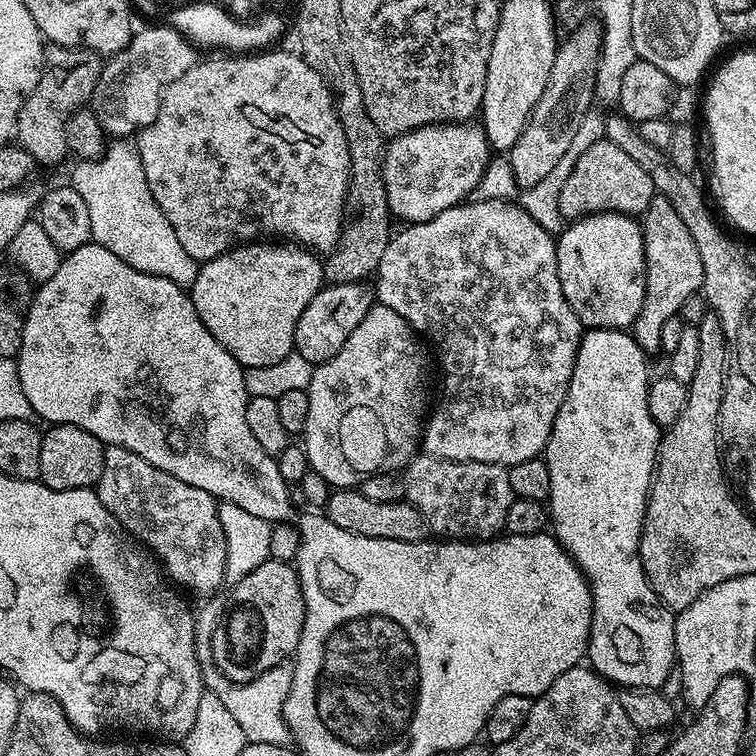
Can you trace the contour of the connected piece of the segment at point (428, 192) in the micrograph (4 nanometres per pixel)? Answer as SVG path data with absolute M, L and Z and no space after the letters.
M476 122L427 124L391 137L380 161L389 213L397 221L421 224L467 201L479 189L489 159L488 139Z

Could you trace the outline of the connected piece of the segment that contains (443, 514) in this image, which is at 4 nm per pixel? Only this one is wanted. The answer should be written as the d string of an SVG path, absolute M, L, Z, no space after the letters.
M417 454L403 469L402 479L404 495L408 503L420 511L429 529L433 533L437 532L435 533L437 537L448 540L479 542L499 537L506 522L506 510L510 510L510 502L514 499L510 490L508 468L502 464L454 462L453 460L439 460L438 457L427 454Z

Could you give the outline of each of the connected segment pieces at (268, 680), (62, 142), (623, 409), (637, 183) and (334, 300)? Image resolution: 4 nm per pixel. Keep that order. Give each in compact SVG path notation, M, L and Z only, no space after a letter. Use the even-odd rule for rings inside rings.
M287 663L274 666L258 678L254 678L245 684L233 684L224 679L221 672L208 670L204 672L204 683L216 697L230 710L230 714L237 720L238 726L242 726L242 734L245 741L250 744L283 744L287 745L290 740L288 723L284 720L284 703L286 694L290 694L290 682L292 670Z
M53 44L44 50L44 73L20 108L15 139L36 159L37 165L56 164L69 155L66 130L68 120L78 106L91 101L92 91L100 77L102 58L88 48L63 48Z
M593 328L585 331L580 338L580 345L578 346L578 354L574 362L574 374L570 378L570 386L566 390L566 398L562 402L562 406L558 410L558 418L554 418L554 426L550 430L550 438L546 442L542 458L546 462L546 466L550 470L550 494L546 501L546 507L550 517L550 532L555 536L556 540L562 547L564 547L570 559L572 559L577 566L584 571L584 576L588 580L590 586L590 594L592 595L592 629L590 630L590 638L588 639L588 650L586 653L587 663L590 665L592 671L600 676L603 676L609 684L619 686L621 689L638 688L641 690L660 690L665 686L664 683L668 680L668 675L673 675L674 669L677 667L676 662L676 643L674 642L674 630L676 629L676 617L671 608L667 608L665 604L658 598L658 594L654 594L654 590L650 586L650 582L646 578L646 570L642 566L642 558L640 557L640 535L642 534L642 526L644 525L644 511L648 505L648 492L652 489L652 474L656 471L656 454L660 451L660 442L662 439L662 429L654 422L654 418L650 418L650 406L648 405L648 386L650 383L650 375L648 376L648 360L649 357L638 346L638 342L627 331L619 328Z
M596 138L589 148L576 156L574 166L562 186L562 194L558 196L558 210L568 222L581 216L592 216L595 212L621 212L639 217L648 209L655 195L657 190L654 182L650 182L650 174L646 174L646 170L642 170L630 154L618 150L618 146L606 138Z
M367 283L359 284L328 284L320 289L314 298L310 298L310 306L302 310L302 318L298 318L298 326L294 330L294 351L302 354L306 362L314 366L324 364L338 350L342 350L346 338L354 334L358 322L366 318L374 303L374 292ZM368 287L368 288L367 288Z

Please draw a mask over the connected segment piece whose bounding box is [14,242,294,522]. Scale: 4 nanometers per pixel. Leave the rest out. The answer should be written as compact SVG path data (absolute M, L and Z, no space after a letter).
M89 242L78 249L67 253L61 259L58 270L54 270L54 278L35 289L32 304L23 313L24 329L22 330L22 346L16 355L18 378L21 380L22 391L30 402L33 413L37 417L48 420L49 425L73 424L98 438L106 446L125 448L166 470L166 474L174 474L174 478L182 478L190 486L198 486L198 490L206 490L206 494L216 497L217 501L234 506L242 506L242 510L255 514L269 522L288 522L293 519L294 505L287 494L288 483L278 474L276 457L268 456L262 445L254 439L253 432L246 422L246 406L248 391L244 385L245 369L239 362L206 330L202 318L198 318L198 310L194 310L191 295L181 285L170 282L170 278L162 278L154 274L146 274L142 270L134 270L118 254L110 254L106 246Z

